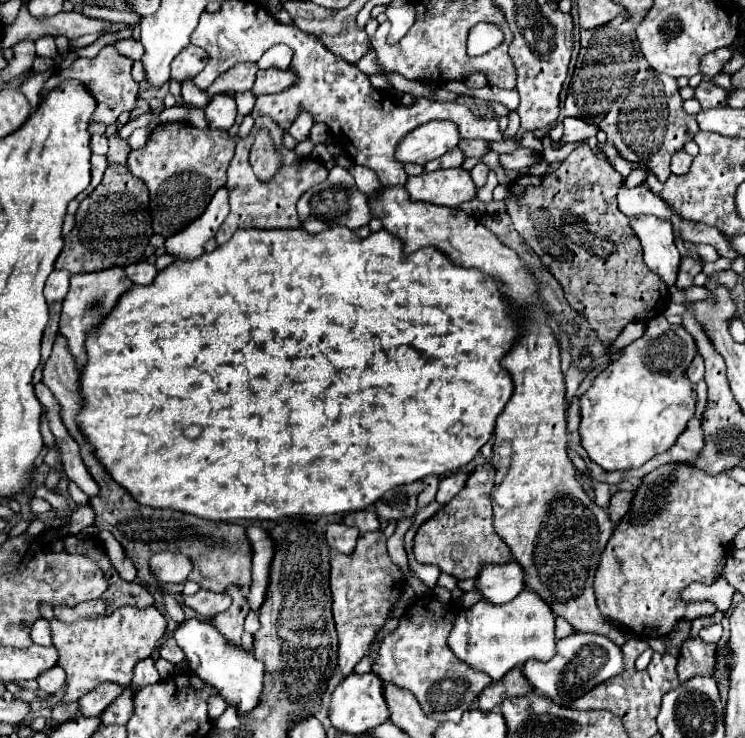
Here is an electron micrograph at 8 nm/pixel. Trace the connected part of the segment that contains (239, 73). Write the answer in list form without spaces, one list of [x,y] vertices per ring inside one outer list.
[[[241,63],[235,65],[233,69],[227,69],[225,73],[221,73],[213,85],[209,85],[209,89],[205,89],[205,93],[209,97],[219,95],[219,93],[239,93],[239,91],[249,91],[253,81],[255,81],[255,73],[257,73],[257,63]]]

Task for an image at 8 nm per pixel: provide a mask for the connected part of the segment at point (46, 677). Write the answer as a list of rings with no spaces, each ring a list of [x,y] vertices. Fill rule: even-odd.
[[[53,665],[53,669],[45,669],[41,677],[37,677],[39,689],[45,693],[57,693],[65,685],[65,671],[59,665]]]

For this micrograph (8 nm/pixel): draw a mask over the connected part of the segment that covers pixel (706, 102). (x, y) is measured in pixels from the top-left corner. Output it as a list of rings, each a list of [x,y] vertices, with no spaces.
[[[703,81],[695,87],[695,99],[701,103],[703,109],[711,109],[711,107],[725,107],[727,105],[727,93],[725,89]]]

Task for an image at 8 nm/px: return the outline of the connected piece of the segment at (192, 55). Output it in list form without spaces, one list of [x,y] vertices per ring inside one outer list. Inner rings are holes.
[[[189,45],[189,47],[185,47],[185,49],[173,59],[171,77],[177,79],[177,81],[193,79],[193,77],[205,67],[207,61],[209,61],[209,57],[207,57],[207,53],[205,53],[201,47]]]

